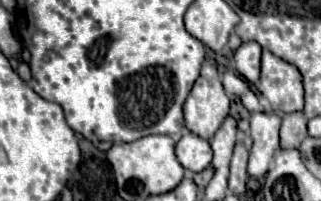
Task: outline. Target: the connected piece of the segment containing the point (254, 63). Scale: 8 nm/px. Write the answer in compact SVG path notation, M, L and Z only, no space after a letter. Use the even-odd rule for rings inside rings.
M248 41L234 53L234 67L248 83L256 83L260 77L260 51L256 41Z

